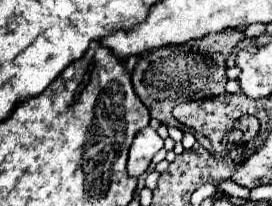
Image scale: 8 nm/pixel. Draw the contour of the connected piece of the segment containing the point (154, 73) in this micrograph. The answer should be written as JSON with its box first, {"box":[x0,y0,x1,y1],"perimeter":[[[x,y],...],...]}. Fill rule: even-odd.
{"box":[132,28,244,126],"perimeter":[[[234,28],[228,32],[214,32],[212,36],[204,36],[204,40],[192,40],[192,44],[172,44],[168,48],[156,48],[156,52],[146,52],[138,58],[132,72],[134,92],[144,106],[150,108],[152,118],[166,126],[176,126],[176,118],[172,116],[176,104],[226,92],[226,60],[232,48],[244,38],[244,28]]]}

